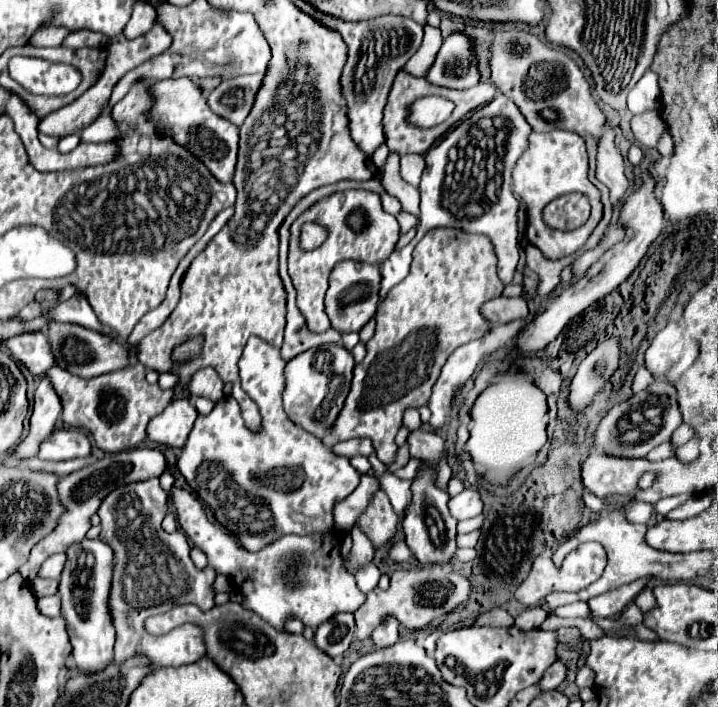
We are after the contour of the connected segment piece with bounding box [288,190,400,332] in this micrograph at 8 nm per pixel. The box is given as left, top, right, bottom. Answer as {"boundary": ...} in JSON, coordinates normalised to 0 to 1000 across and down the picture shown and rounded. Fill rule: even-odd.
{"boundary":[[[485,269],[462,274],[446,286],[440,286],[432,297],[426,297],[404,322],[404,356],[401,356],[401,385],[407,390],[407,399],[415,410],[415,436],[421,438],[426,458],[435,470],[451,470],[460,464],[457,447],[451,441],[451,416],[457,410],[460,385],[471,371],[479,368],[496,368],[510,373],[532,373],[549,354],[549,345],[554,342],[554,311],[552,306],[535,300],[529,277],[510,272],[510,269]],[[496,297],[510,300],[513,317],[504,328],[493,328],[485,317],[485,306]],[[429,314],[443,315],[457,325],[457,337],[446,351],[437,354],[421,354],[418,351],[418,328],[421,320]]]}

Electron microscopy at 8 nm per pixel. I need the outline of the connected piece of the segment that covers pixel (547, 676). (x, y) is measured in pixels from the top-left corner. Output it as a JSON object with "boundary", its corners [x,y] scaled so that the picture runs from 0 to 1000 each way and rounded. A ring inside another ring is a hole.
{"boundary":[[[774,934],[758,950],[758,959],[752,962],[752,970],[758,970],[758,976],[774,976],[786,962],[788,962],[788,942],[780,934]]]}

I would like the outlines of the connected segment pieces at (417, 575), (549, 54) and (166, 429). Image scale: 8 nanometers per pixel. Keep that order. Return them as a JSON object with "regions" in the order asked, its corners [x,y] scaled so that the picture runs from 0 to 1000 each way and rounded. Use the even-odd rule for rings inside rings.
{"regions":[[[[577,801],[571,806],[557,806],[549,809],[543,818],[543,832],[529,835],[521,832],[513,837],[510,851],[493,866],[496,874],[496,902],[507,905],[518,897],[518,891],[529,883],[532,874],[538,871],[552,871],[560,885],[565,888],[591,888],[602,877],[613,874],[616,868],[630,866],[638,854],[649,851],[655,840],[655,826],[646,815],[621,806],[618,801]]],[[[724,31],[688,34],[685,48],[688,48],[688,54],[685,54],[685,68],[682,68],[685,71],[685,79],[682,79],[682,116],[688,116],[688,122],[705,139],[719,144],[721,156],[730,161],[733,173],[741,178],[744,187],[766,187],[766,184],[783,181],[783,184],[794,184],[794,187],[808,190],[813,195],[813,201],[816,201],[816,212],[819,212],[819,221],[822,221],[822,255],[827,257],[827,263],[838,274],[841,306],[838,306],[836,317],[830,320],[827,331],[819,337],[813,351],[808,351],[797,362],[780,365],[780,385],[783,385],[783,379],[794,376],[805,359],[811,359],[813,354],[827,351],[838,339],[841,325],[847,322],[850,308],[852,308],[852,286],[847,283],[847,266],[841,260],[836,260],[830,255],[830,249],[827,249],[830,204],[833,204],[833,192],[838,190],[841,161],[833,153],[830,141],[825,139],[822,122],[819,122],[811,99],[805,96],[805,91],[794,79],[788,79],[786,74],[772,71],[772,68],[760,65],[758,59],[752,59],[752,54],[744,51],[741,45],[733,45],[733,37],[727,37]],[[705,45],[710,45],[710,59],[702,51]]],[[[262,563],[240,566],[228,583],[206,597],[206,620],[220,628],[253,634],[270,603],[276,583]]]]}

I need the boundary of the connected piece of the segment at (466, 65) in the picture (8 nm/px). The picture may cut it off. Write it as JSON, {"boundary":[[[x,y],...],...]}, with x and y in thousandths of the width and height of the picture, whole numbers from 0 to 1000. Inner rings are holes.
{"boundary":[[[630,48],[618,57],[604,93],[593,110],[607,122],[655,124],[666,119],[666,99],[657,76],[657,62],[646,48]]]}

